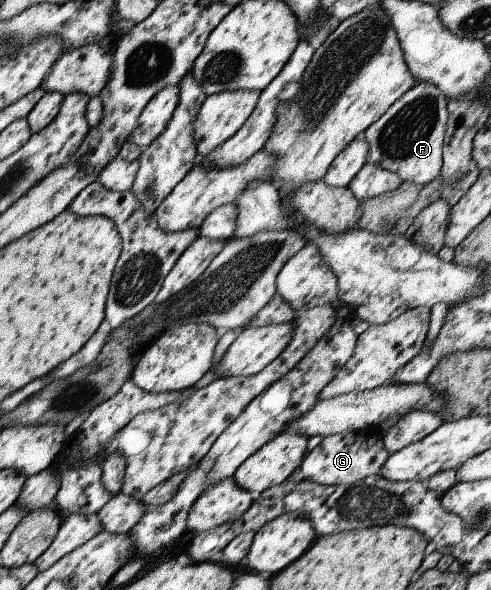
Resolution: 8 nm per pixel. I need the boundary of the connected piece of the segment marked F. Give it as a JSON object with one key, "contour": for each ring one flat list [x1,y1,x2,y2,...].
{"contour":[[418,81,364,132,369,143,367,161,398,173,404,182,418,185,426,185,440,176,449,116,447,102,436,84]]}

